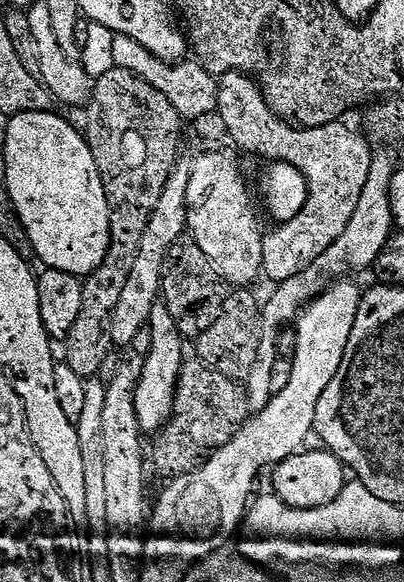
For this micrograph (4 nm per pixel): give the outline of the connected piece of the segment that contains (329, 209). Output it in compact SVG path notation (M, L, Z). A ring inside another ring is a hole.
M360 135L354 140L354 152L350 152L350 156L342 156L342 152L322 152L322 156L310 156L314 164L299 164L298 170L306 178L308 198L304 202L304 210L283 223L279 232L265 233L262 242L265 279L281 282L299 276L344 234L348 222L352 222L352 214L356 212L356 202L360 200L366 171L370 168L372 151L366 144L367 141Z

